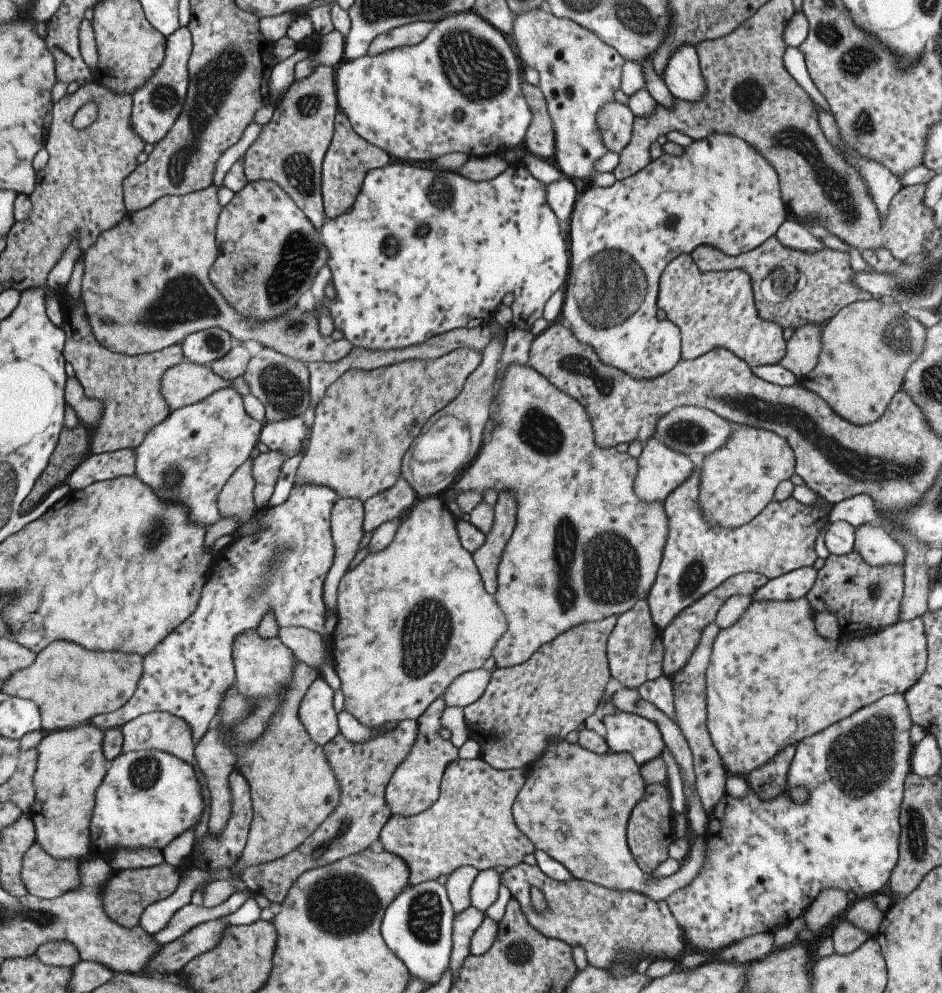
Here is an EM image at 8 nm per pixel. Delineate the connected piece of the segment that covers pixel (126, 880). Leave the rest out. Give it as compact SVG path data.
M166 862L152 866L151 868L140 868L133 870L122 870L115 872L112 878L104 886L104 912L123 928L133 928L139 925L144 910L155 902L170 897L179 886L181 876L178 868L170 866Z

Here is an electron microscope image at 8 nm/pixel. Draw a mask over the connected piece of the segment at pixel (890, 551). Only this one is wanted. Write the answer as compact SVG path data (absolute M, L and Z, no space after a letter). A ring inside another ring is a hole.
M862 524L856 529L854 550L866 564L905 564L904 547L878 524Z

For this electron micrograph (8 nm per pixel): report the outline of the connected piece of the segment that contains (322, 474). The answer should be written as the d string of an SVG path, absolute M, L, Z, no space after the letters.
M460 348L433 360L406 360L375 370L357 368L342 374L326 390L324 400L320 400L315 408L309 444L300 462L294 486L326 486L334 490L339 499L358 498L363 502L392 488L401 477L405 454L413 446L416 436L434 414L446 408L458 394L462 394L466 378L482 362L482 351Z

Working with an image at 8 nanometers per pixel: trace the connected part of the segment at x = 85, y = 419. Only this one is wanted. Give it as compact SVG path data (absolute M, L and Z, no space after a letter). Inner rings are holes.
M70 376L66 380L64 398L66 398L66 403L74 409L80 422L88 429L96 428L96 424L100 424L104 416L104 404L98 398L88 398L84 394L84 388L75 377Z

